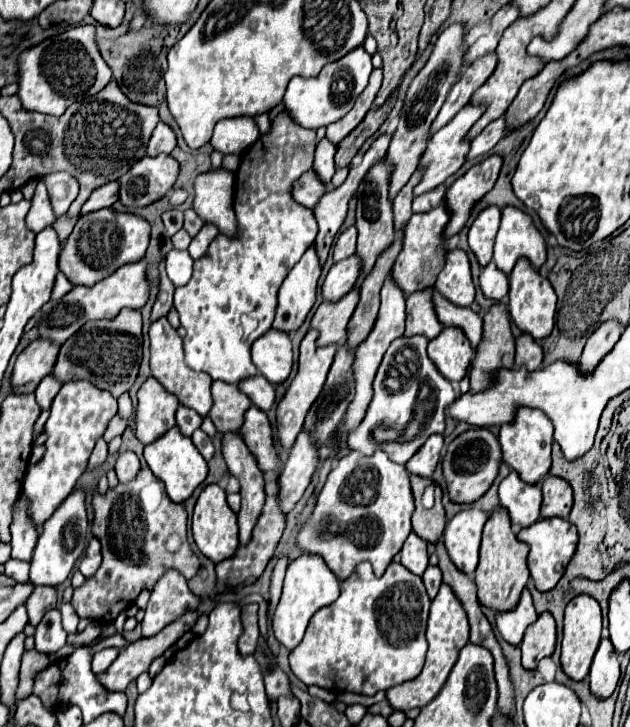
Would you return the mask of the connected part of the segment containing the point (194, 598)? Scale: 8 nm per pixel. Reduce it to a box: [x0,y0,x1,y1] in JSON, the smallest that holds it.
[142,569,202,637]

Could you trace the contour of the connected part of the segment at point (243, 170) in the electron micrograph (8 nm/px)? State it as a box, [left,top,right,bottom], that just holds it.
[174,111,318,383]

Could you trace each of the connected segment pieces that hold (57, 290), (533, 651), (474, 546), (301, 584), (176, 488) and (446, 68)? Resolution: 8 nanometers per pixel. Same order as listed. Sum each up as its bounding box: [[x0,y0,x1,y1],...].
[[52,273,72,299],[520,611,556,669],[444,509,488,575],[272,553,340,651],[144,427,208,503],[386,25,466,199]]

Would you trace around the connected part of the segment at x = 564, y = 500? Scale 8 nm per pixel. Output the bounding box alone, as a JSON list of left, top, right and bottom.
[542,475,572,517]

